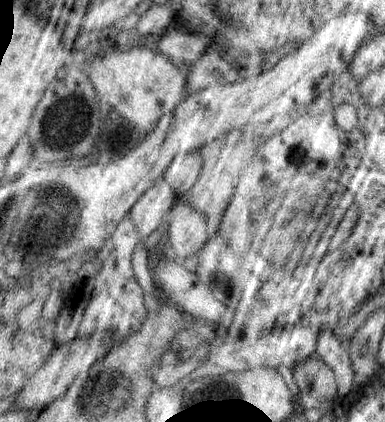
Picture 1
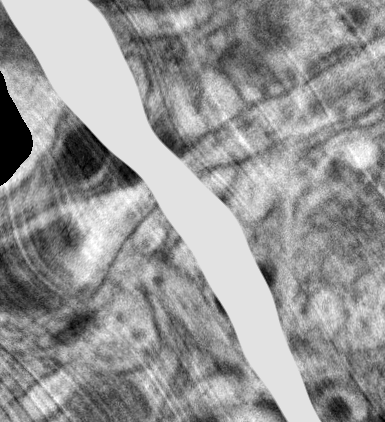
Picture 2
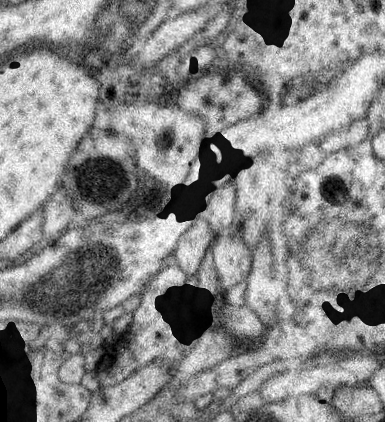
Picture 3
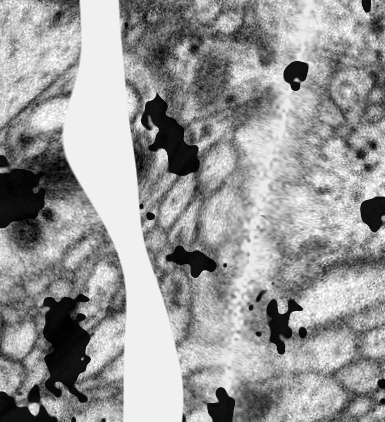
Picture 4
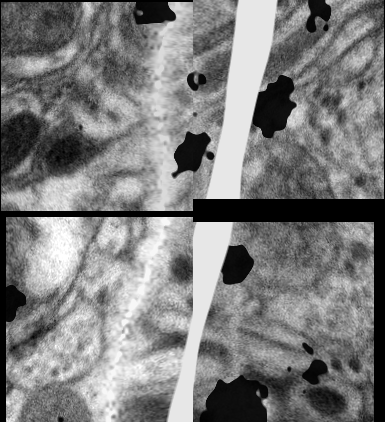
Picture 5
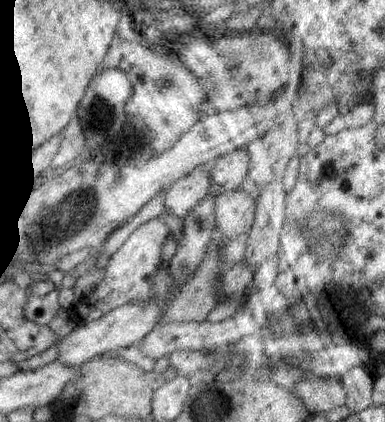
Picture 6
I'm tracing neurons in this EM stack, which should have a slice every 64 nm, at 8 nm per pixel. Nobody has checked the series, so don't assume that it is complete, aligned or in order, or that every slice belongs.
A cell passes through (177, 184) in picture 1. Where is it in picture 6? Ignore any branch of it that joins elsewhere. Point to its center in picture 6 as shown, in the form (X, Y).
(226, 173)

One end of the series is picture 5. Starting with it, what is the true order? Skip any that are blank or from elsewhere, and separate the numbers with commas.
5, 2, 1, 3, 6, 4

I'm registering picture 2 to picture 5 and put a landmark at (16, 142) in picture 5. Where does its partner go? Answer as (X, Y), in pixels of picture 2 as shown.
(90, 154)

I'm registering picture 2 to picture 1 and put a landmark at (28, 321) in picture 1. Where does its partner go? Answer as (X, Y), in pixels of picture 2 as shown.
(25, 348)

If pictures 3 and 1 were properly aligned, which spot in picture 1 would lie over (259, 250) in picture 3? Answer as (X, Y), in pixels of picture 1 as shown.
(224, 215)

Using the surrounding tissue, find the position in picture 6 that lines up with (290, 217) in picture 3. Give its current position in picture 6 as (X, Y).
(287, 189)

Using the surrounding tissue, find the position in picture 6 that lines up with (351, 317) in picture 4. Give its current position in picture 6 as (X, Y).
(315, 338)

